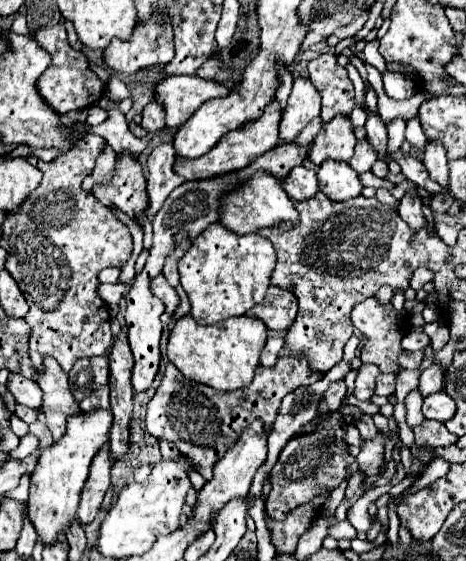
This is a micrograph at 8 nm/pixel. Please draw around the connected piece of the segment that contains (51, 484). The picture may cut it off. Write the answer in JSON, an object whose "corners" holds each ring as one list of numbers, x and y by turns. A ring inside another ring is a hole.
{"corners":[[94,408,94,410,80,410,78,414,70,416,66,420,66,432,60,440,56,440,52,446,48,446,46,450,40,452,40,458,38,458,38,464,30,476,30,498,28,498,28,514,30,514,30,520,36,528,36,534,44,540,44,544,52,544,60,532,64,532,70,522,74,518,78,518,76,510,78,510,78,502,80,502,80,492,82,492,82,486,88,478,88,468,90,468,90,462,92,458,96,456,96,452,108,442,108,434,110,434,110,426,112,426,112,414,110,410,106,408]]}

